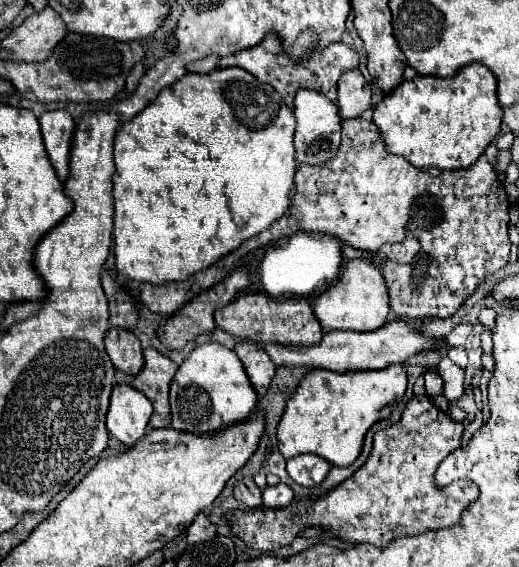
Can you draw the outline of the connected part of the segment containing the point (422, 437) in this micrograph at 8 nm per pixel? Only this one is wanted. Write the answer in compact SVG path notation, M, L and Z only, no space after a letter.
M415 395L409 399L397 423L375 433L367 463L321 501L295 501L283 509L255 509L253 513L233 511L225 517L233 523L233 533L241 537L247 547L259 551L275 551L289 545L307 525L329 527L345 541L371 543L377 547L387 547L395 537L453 527L453 523L461 521L463 509L477 501L479 487L470 480L460 480L437 489L433 473L449 453L461 447L461 441L463 423L453 421L445 411L435 407L427 395Z

